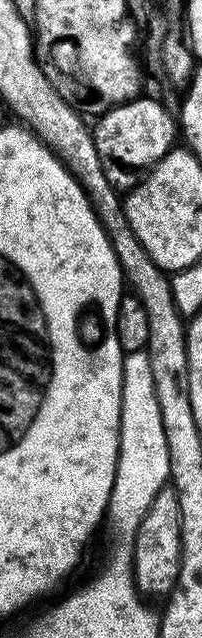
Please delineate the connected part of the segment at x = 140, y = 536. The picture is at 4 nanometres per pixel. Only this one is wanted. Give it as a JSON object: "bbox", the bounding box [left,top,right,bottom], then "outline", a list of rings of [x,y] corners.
{"bbox":[134,487,182,598],"outline":[[[173,487],[162,489],[134,536],[134,581],[143,598],[169,598],[176,588],[182,566],[182,512]]]}

